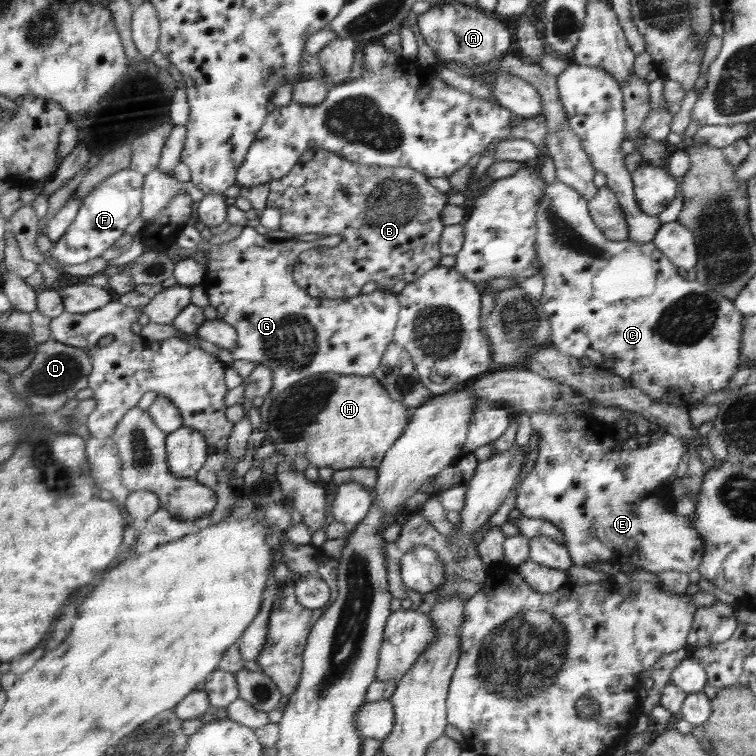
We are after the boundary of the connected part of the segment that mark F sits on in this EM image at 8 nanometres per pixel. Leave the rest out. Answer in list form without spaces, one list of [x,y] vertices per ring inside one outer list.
[[[132,168],[108,178],[103,184],[96,186],[94,192],[85,198],[84,206],[74,224],[70,226],[68,234],[58,241],[50,242],[48,236],[40,235],[36,244],[38,249],[43,254],[49,252],[54,261],[64,265],[84,264],[104,256],[104,252],[110,250],[124,236],[126,228],[143,214],[146,179],[146,175]]]

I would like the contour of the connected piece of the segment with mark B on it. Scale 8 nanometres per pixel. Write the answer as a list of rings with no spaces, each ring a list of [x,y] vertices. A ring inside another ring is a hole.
[[[312,148],[304,152],[304,160],[296,164],[292,176],[268,183],[269,194],[266,206],[278,208],[284,231],[298,233],[303,238],[330,234],[328,230],[348,230],[348,236],[334,248],[314,248],[299,255],[295,264],[294,279],[300,287],[308,288],[312,297],[320,299],[351,299],[361,293],[361,288],[373,280],[378,288],[390,290],[398,280],[410,283],[444,264],[444,253],[440,252],[440,240],[446,226],[442,212],[446,208],[446,194],[428,184],[428,178],[410,167],[366,166],[356,164],[328,152],[324,148]]]

